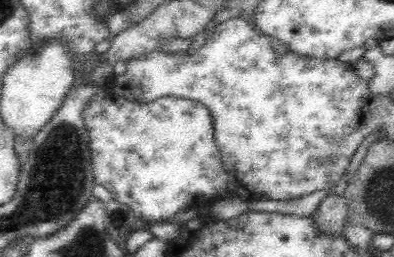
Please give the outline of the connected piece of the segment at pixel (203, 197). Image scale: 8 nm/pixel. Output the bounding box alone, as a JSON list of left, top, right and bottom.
[82,90,232,222]

